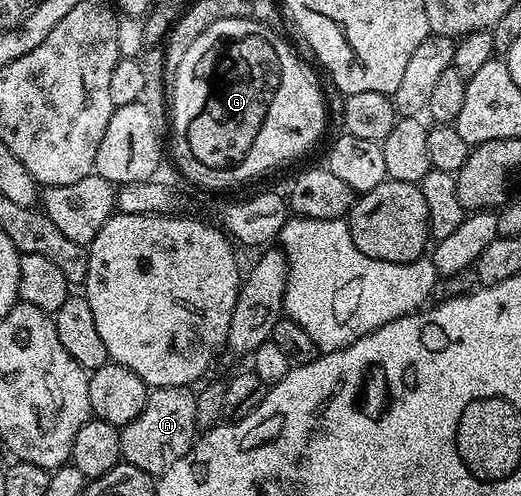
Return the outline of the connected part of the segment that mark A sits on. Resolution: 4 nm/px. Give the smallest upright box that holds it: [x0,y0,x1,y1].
[118,386,199,477]

